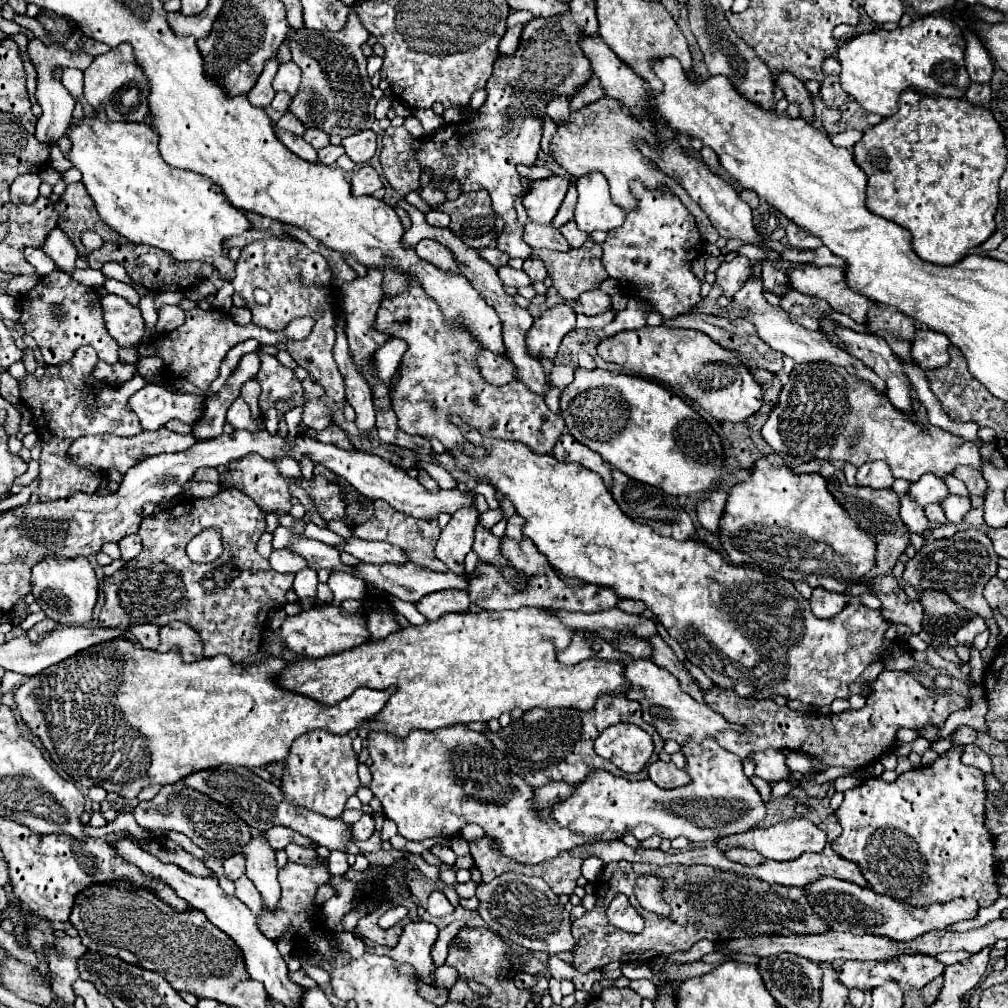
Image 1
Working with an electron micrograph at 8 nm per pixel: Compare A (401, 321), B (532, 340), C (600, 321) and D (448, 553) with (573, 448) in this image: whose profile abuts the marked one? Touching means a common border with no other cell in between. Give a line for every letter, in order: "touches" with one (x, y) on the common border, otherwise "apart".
A: touches (556, 441)
B: apart
C: apart
D: apart

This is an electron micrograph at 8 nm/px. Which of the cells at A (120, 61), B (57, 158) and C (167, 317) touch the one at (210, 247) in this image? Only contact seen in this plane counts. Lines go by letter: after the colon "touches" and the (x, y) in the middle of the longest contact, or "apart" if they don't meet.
A: touches (115, 120)
B: touches (69, 161)
C: apart

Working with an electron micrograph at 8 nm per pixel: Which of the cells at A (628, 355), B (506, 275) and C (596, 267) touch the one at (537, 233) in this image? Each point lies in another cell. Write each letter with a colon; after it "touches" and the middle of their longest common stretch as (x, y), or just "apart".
A: apart
B: apart
C: touches (552, 249)

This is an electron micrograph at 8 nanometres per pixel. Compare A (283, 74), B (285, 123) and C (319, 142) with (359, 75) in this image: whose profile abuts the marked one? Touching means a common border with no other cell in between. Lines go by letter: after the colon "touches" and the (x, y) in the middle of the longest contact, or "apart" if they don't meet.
A: touches (301, 77)
B: touches (297, 119)
C: touches (318, 129)

